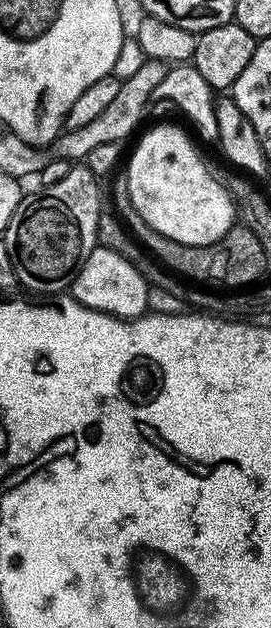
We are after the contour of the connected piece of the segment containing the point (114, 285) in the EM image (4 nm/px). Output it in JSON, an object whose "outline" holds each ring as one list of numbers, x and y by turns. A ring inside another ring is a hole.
{"outline":[[97,245,94,251,84,260,80,272,74,278,69,293,80,304,92,308,96,312,111,314,113,318,141,318,147,313,148,292,151,287,146,283,139,267,129,262,120,252,112,252,108,248]]}

